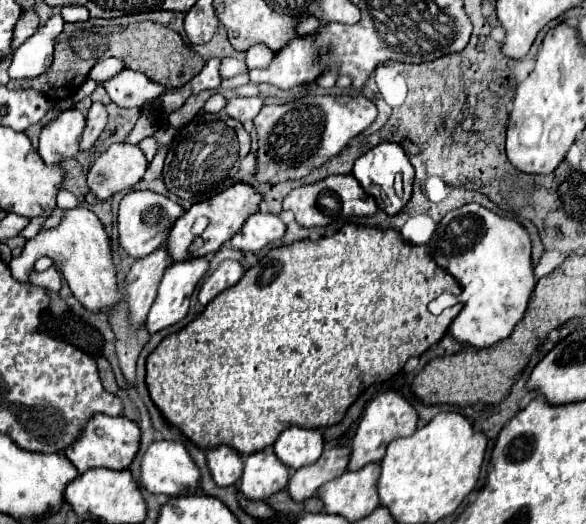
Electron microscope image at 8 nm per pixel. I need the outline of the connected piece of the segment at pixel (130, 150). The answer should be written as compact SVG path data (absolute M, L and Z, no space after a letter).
M114 143L92 163L88 187L100 201L108 201L118 191L134 189L146 173L146 165L148 161L138 145Z

